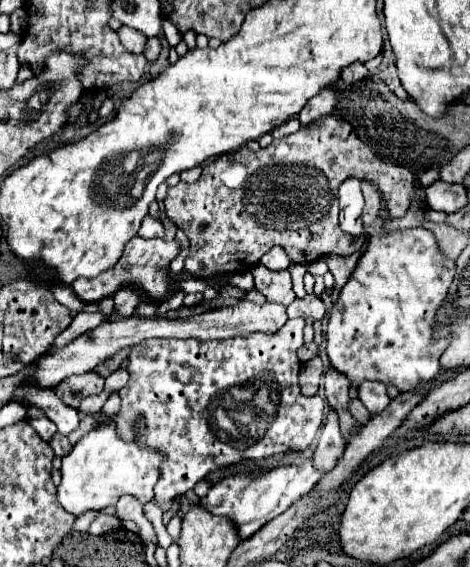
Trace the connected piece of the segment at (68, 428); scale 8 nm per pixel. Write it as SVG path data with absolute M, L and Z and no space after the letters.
M25 386L25 394L29 394L29 400L33 402L33 406L41 408L49 416L49 420L57 424L61 434L69 436L79 428L77 410L65 406L57 398L57 394L53 394L53 390L33 390L33 386Z

